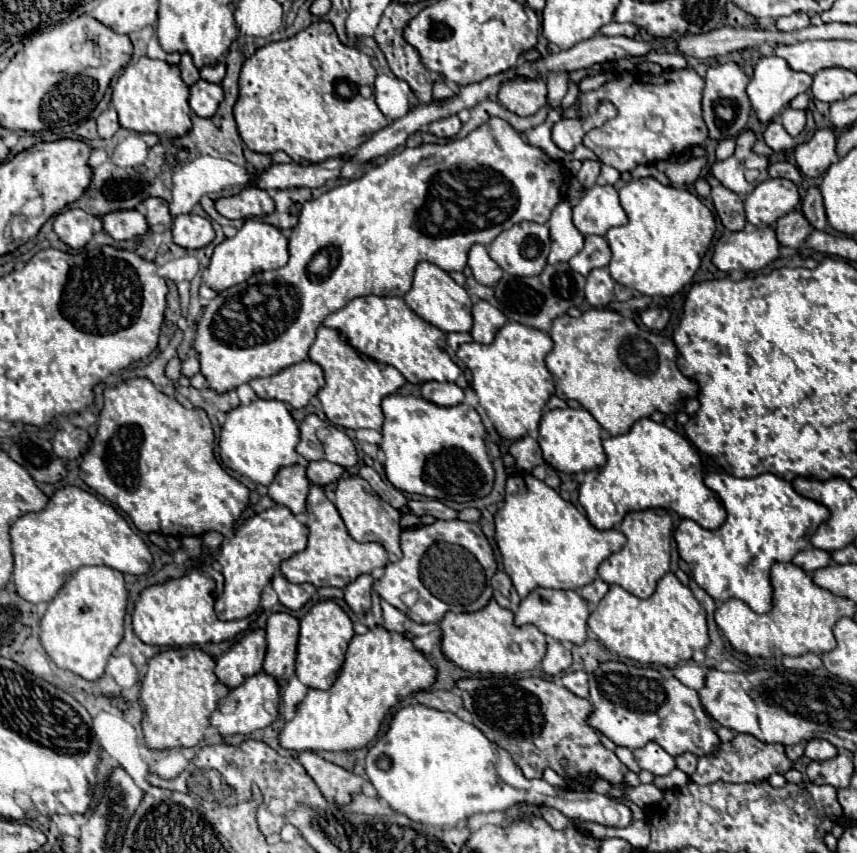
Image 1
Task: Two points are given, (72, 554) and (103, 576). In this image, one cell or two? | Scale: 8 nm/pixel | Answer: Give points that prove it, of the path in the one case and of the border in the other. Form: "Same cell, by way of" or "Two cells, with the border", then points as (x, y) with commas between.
Two cells, with the border (45, 605), (56, 597), (62, 586), (82, 566), (108, 566), (108, 568), (113, 568), (125, 575)

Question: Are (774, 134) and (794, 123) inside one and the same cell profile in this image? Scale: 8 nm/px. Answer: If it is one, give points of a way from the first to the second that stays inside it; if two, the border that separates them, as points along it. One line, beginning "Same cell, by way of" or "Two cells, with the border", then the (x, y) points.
Two cells, with the border (778, 120), (786, 129), (786, 132), (788, 132), (788, 134), (790, 134), (790, 136), (793, 137), (799, 136), (806, 128)

